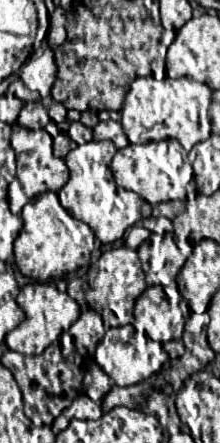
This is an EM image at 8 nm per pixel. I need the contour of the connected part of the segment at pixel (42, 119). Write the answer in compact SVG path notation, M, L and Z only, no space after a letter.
M41 102L23 104L23 108L19 112L19 118L17 118L17 124L21 124L27 130L45 128L49 122L51 122L51 118L49 118L49 114L47 114L47 110L43 108Z

